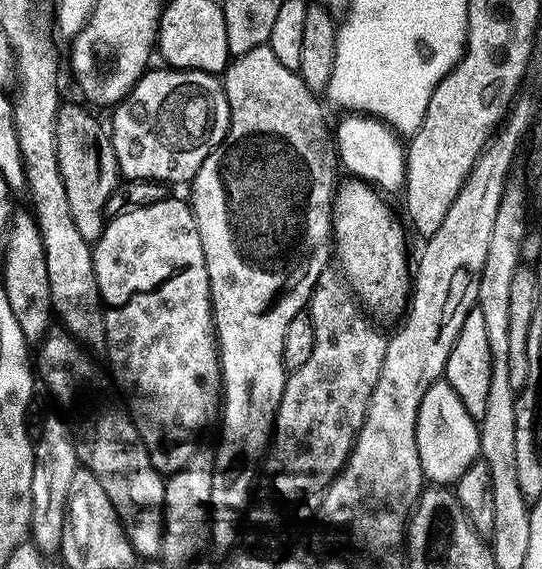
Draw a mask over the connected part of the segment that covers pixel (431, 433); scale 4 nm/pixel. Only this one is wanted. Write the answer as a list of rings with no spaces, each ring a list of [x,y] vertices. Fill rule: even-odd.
[[[445,380],[433,383],[420,404],[417,415],[417,453],[420,454],[423,477],[436,486],[450,486],[468,466],[477,461],[480,453],[479,425],[468,414],[459,395]]]

